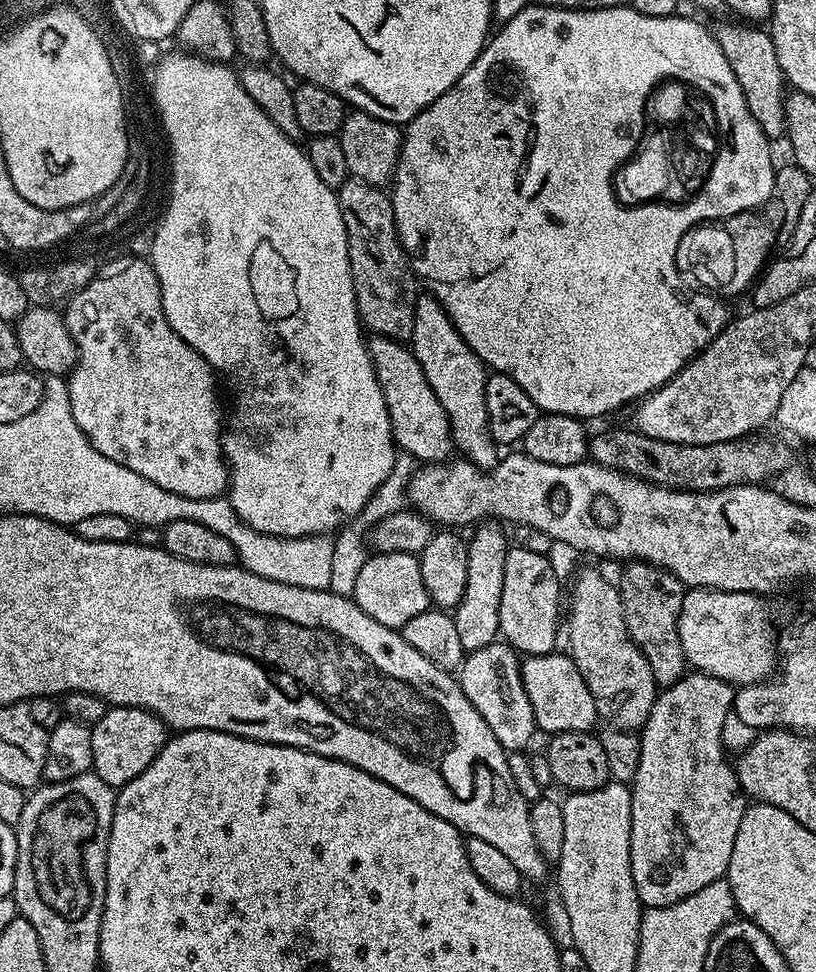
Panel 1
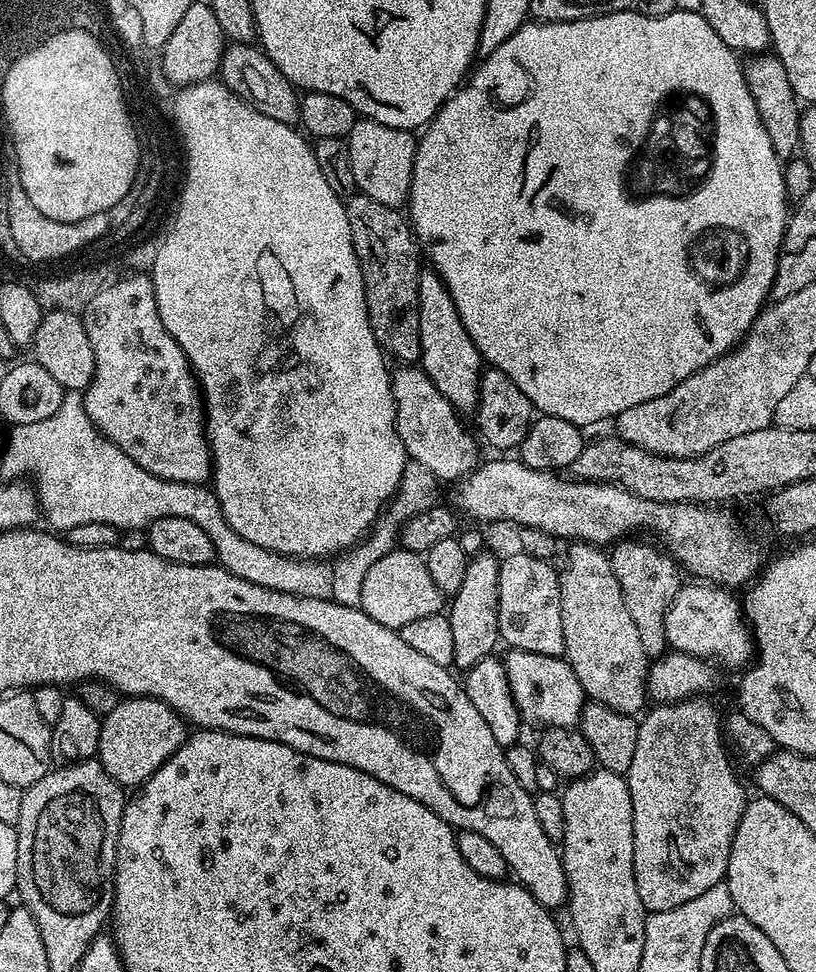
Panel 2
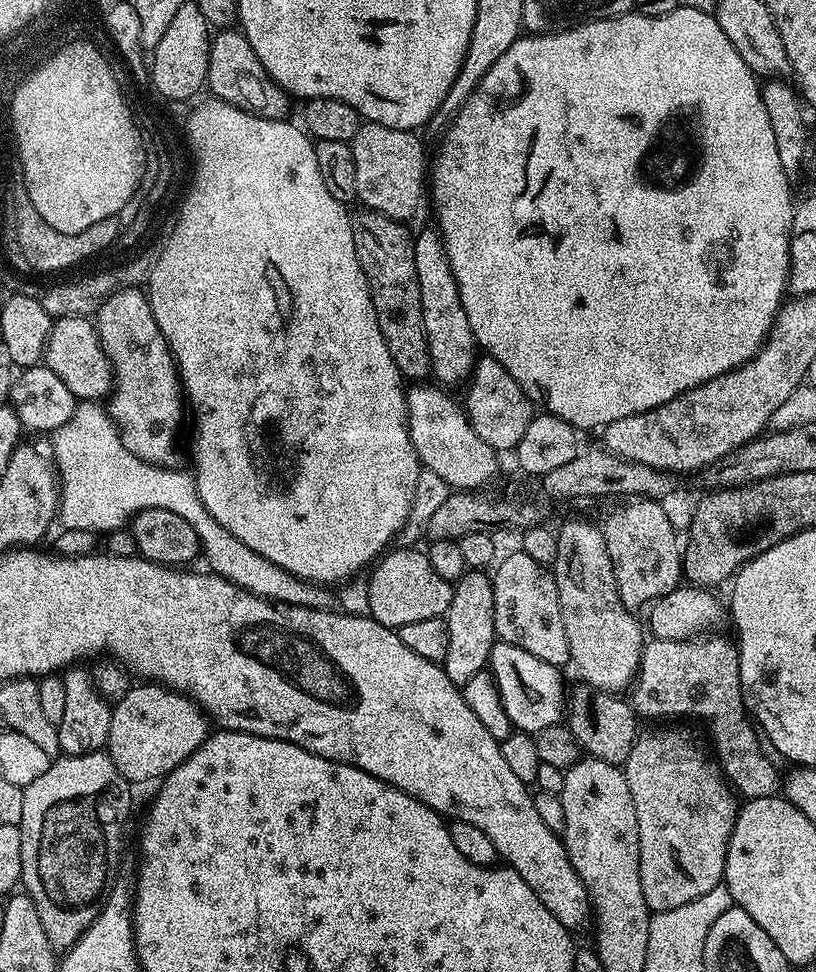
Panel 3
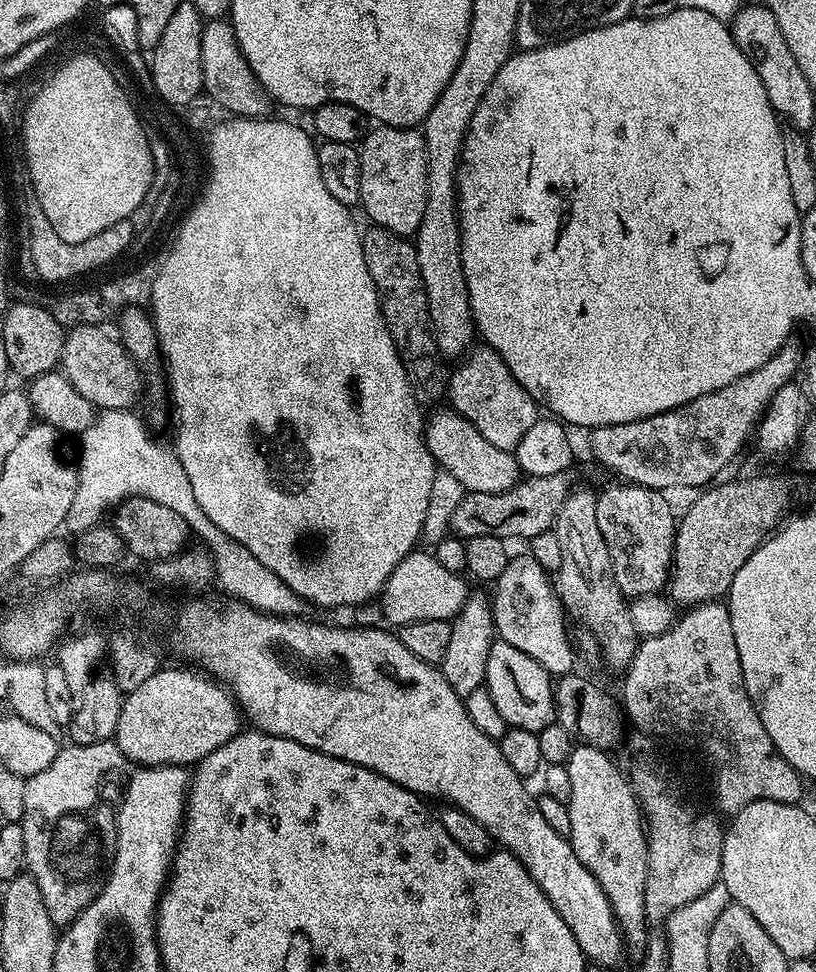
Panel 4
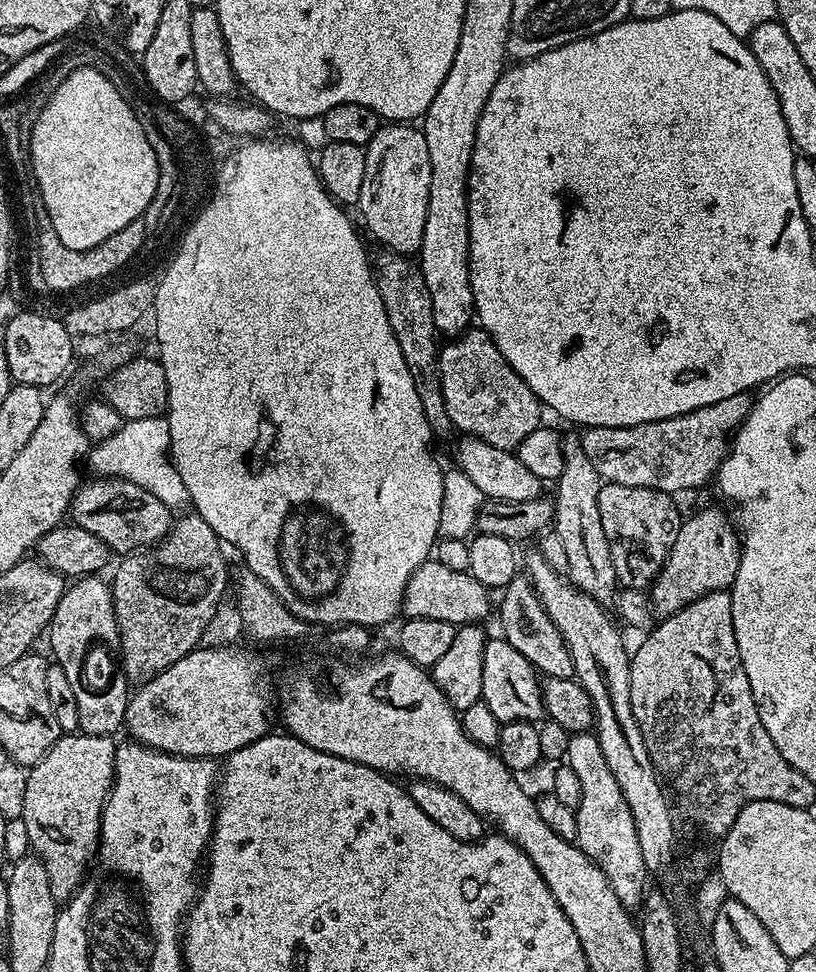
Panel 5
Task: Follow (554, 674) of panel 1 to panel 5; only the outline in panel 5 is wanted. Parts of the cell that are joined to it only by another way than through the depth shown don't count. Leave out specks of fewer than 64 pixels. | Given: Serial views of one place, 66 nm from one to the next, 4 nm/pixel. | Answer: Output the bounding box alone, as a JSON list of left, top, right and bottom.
[482,638,545,724]

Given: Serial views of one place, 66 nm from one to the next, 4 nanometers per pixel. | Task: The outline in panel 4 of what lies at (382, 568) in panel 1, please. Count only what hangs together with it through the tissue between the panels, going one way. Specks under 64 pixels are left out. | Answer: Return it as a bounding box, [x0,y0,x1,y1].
[383,550,469,626]

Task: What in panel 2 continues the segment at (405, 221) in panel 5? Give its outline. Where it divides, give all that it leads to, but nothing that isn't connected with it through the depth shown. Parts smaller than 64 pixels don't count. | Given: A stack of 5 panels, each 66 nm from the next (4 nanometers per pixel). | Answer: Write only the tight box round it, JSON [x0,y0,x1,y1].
[346,118,417,209]

